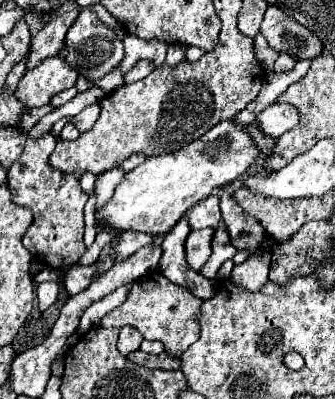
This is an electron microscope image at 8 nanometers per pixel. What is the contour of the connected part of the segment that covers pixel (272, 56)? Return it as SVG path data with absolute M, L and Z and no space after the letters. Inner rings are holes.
M260 33L254 37L254 52L257 61L261 63L261 67L267 73L273 72L275 59L279 57L279 53L269 46L266 46L266 41L264 41L264 37Z

